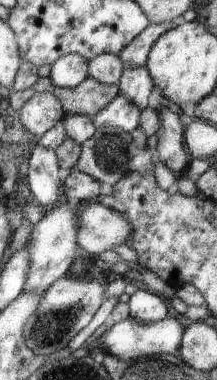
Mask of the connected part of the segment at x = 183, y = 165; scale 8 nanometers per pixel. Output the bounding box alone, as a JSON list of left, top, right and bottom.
[155,106,191,173]

